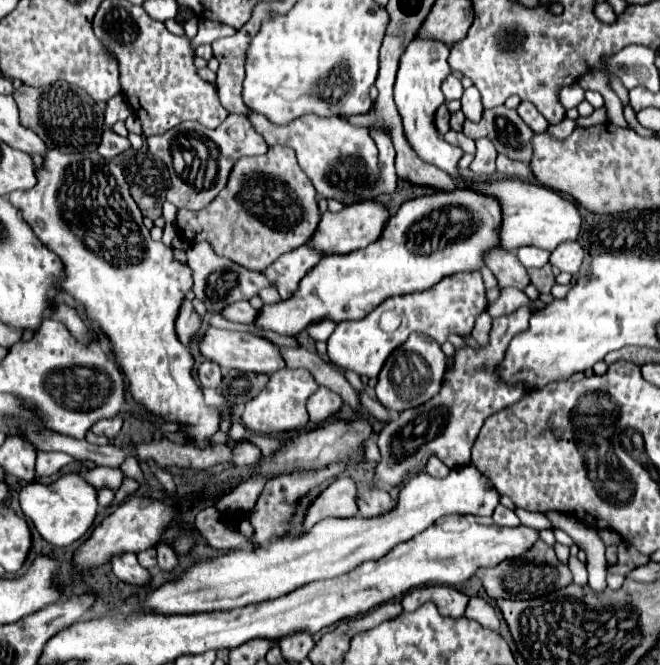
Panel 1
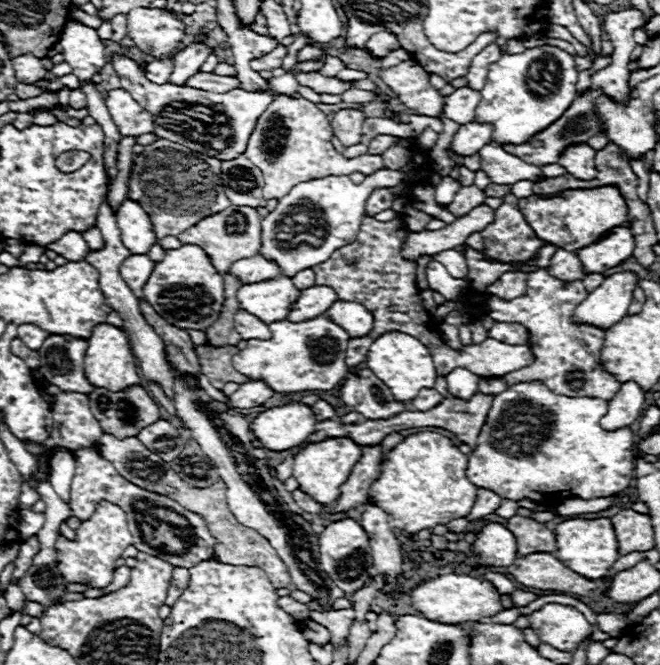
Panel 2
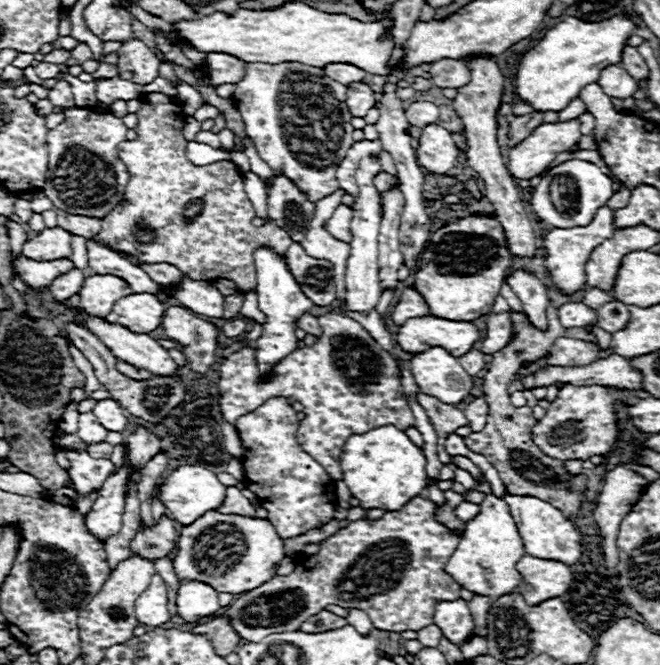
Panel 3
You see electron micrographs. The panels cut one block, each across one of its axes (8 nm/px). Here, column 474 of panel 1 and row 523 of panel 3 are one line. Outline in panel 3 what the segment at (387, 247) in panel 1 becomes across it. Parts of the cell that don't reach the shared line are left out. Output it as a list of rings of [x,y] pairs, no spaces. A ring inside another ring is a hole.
[[[210,512],[180,530],[174,554],[174,572],[180,582],[198,580],[210,584],[216,592],[242,594],[274,578],[276,566],[284,556],[284,540],[268,520]]]

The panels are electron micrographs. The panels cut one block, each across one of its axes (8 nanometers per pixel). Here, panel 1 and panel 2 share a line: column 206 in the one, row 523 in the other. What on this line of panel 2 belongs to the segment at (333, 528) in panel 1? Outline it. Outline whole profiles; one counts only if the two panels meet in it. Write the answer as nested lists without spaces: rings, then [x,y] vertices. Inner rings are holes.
[[[572,518],[564,520],[556,526],[556,546],[558,550],[554,556],[570,570],[578,570],[578,574],[586,574],[586,578],[602,578],[618,560],[618,544],[614,538],[614,528],[610,518],[596,518],[596,520],[582,520]]]

